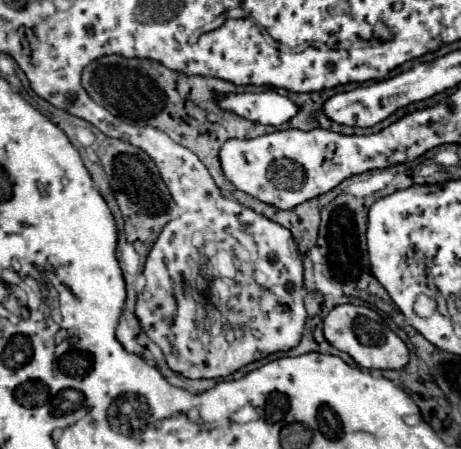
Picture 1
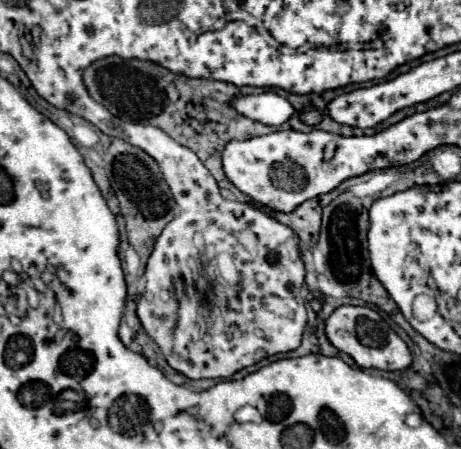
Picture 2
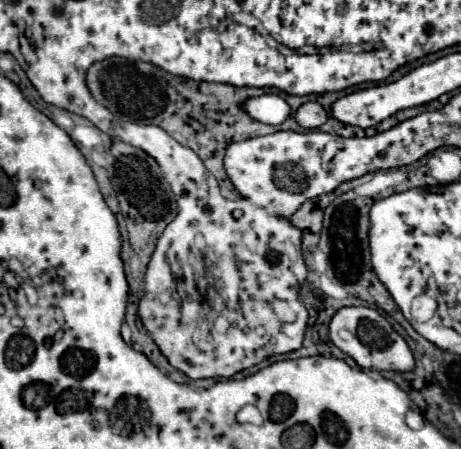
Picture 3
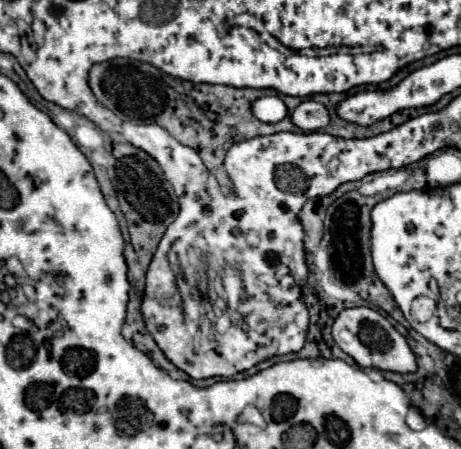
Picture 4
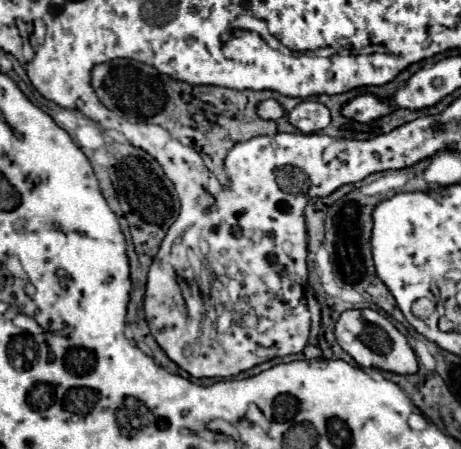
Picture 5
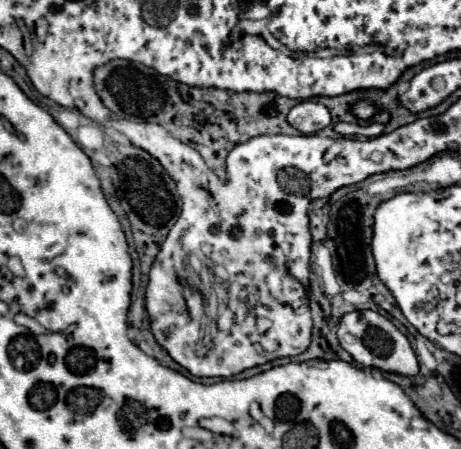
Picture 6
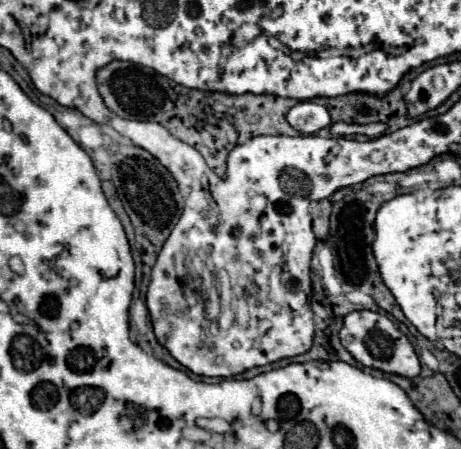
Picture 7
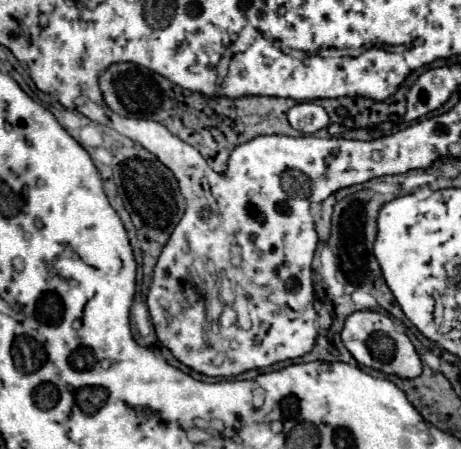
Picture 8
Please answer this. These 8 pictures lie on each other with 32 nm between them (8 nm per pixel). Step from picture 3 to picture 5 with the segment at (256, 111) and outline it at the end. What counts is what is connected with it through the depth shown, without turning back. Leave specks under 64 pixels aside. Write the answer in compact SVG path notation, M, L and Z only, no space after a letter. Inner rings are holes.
M264 100L258 106L258 116L266 118L266 120L278 120L282 116L282 106L276 100Z

